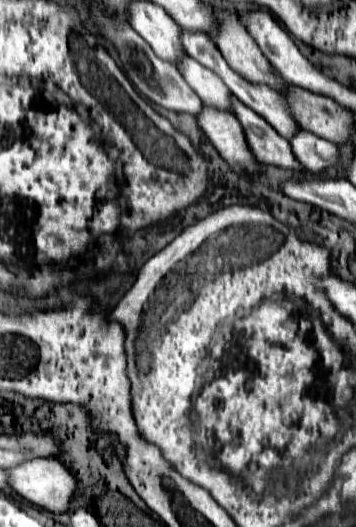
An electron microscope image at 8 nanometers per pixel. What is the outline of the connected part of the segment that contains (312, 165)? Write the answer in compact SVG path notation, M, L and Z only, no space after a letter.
M295 130L289 138L293 156L301 162L301 166L311 174L323 174L325 168L335 166L339 162L339 152L333 142L323 140L307 130Z

